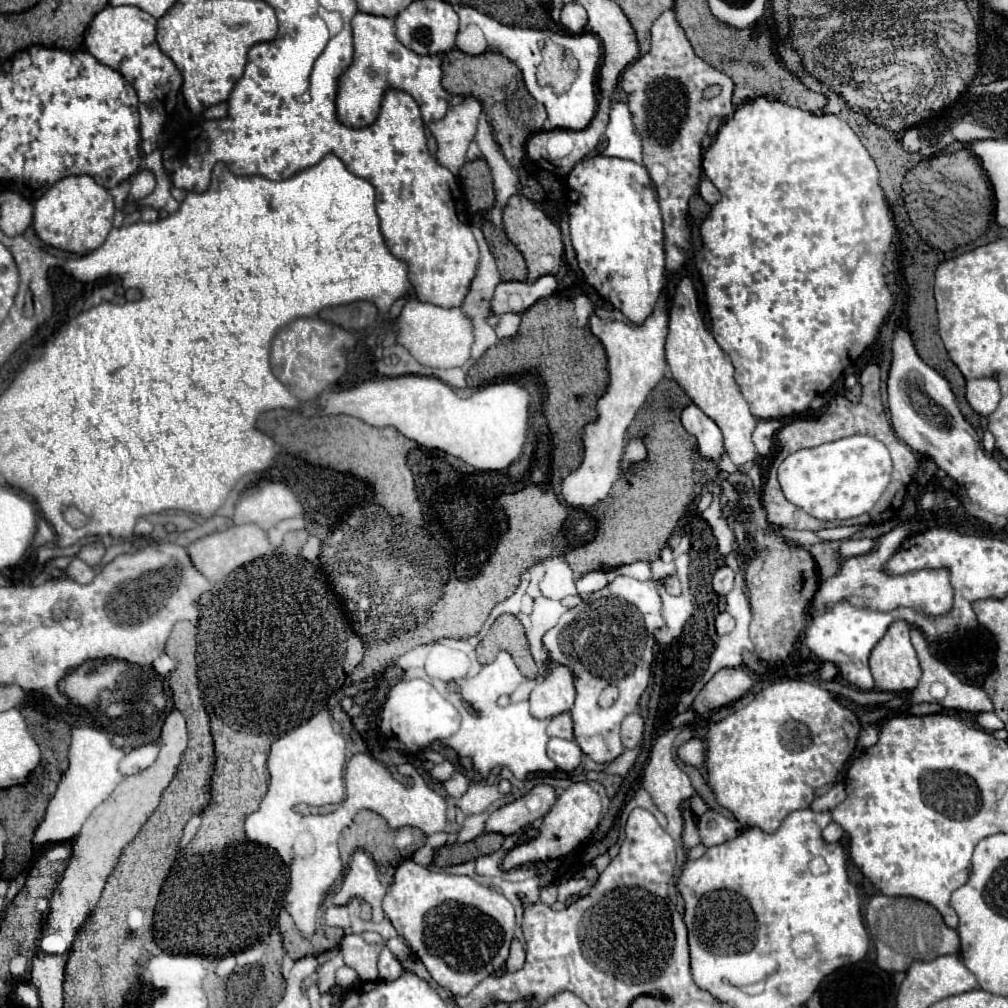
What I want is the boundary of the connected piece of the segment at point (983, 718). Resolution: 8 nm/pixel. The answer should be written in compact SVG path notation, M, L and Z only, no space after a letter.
M980 712L980 714L976 716L976 722L978 722L984 730L988 730L988 732L994 732L994 730L1004 728L1004 722L1002 722L994 712Z

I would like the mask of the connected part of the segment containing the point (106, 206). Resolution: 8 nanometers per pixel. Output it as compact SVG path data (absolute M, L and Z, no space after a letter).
M66 176L36 200L32 226L44 244L74 254L86 254L104 244L112 228L112 218L114 200L106 188L98 186L92 176Z

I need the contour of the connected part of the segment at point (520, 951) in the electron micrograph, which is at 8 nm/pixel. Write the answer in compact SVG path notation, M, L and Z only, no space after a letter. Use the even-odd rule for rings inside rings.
M514 938L512 946L510 946L510 958L508 958L508 962L506 962L506 970L510 970L510 972L520 970L522 964L524 964L524 948L522 948L520 940Z

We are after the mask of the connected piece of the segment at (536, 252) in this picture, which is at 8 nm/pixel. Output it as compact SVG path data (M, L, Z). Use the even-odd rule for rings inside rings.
M516 194L508 200L508 204L504 206L504 230L510 238L510 242L522 252L526 264L528 264L528 282L534 282L536 278L544 276L544 274L556 274L562 254L564 254L564 246L562 246L562 234L560 228L548 220L548 216L542 212L542 208L538 208L534 202L530 202L526 196Z

